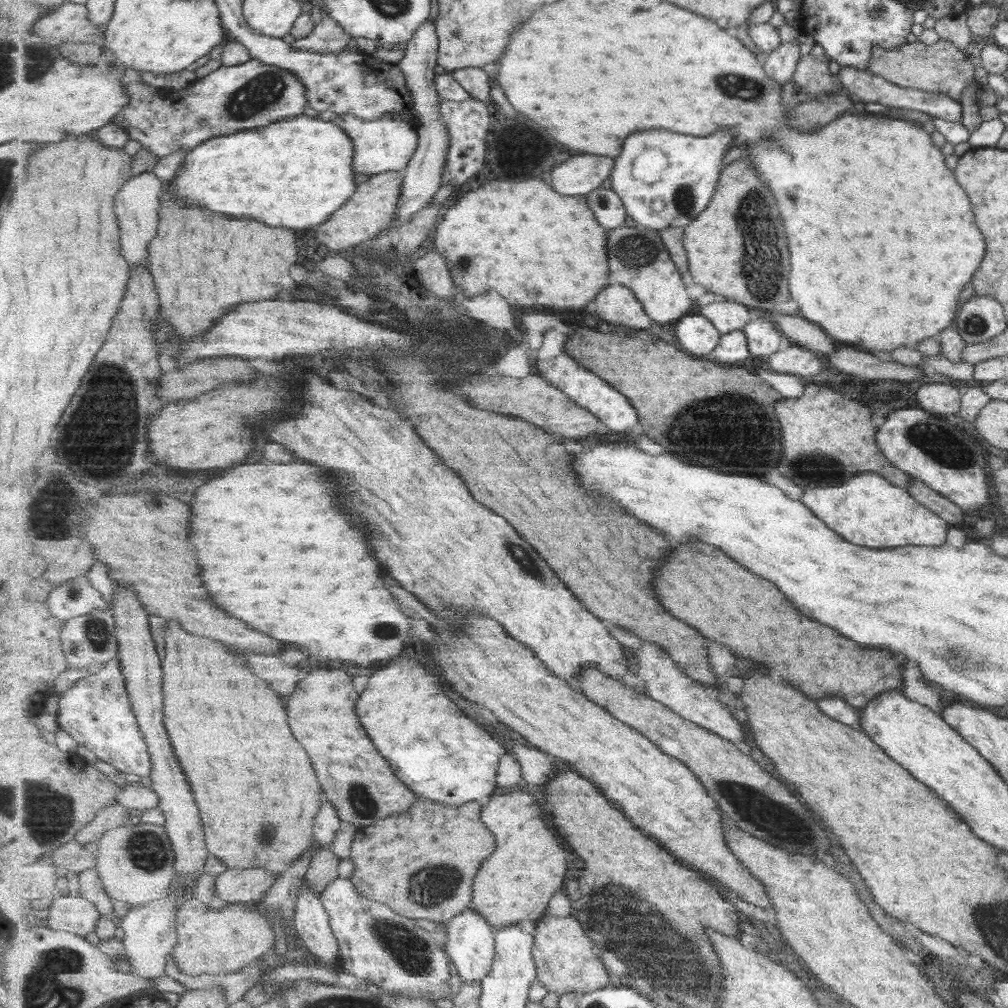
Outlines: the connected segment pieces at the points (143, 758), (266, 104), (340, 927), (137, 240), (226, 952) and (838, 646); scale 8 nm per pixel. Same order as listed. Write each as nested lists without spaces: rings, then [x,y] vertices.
[[[119,658],[110,660],[107,664],[92,670],[88,677],[84,677],[76,681],[73,686],[57,696],[49,696],[49,704],[58,716],[58,722],[61,728],[65,728],[69,735],[77,740],[81,746],[85,746],[92,751],[97,758],[111,765],[115,770],[125,774],[142,776],[151,776],[153,764],[148,742],[139,728],[139,722],[131,702],[129,702],[129,694],[127,694],[127,686],[125,686],[125,675],[121,668]]]
[[[251,59],[240,65],[221,65],[215,72],[198,78],[185,90],[158,89],[153,85],[140,83],[126,84],[130,101],[112,123],[125,128],[132,140],[149,149],[158,159],[172,152],[191,152],[206,140],[217,136],[229,136],[241,131],[251,131],[276,123],[279,120],[295,118],[308,107],[308,96],[304,82],[290,70],[275,68],[262,60]]]
[[[340,876],[327,885],[322,903],[330,916],[332,931],[340,946],[340,965],[349,974],[353,974],[359,981],[371,981],[381,991],[392,995],[431,997],[433,992],[449,987],[451,970],[444,946],[435,939],[433,932],[419,928],[408,916],[394,911],[388,904],[371,900],[361,894],[356,885],[349,878]]]
[[[153,171],[131,177],[121,192],[117,194],[117,217],[121,226],[121,244],[125,244],[125,256],[131,268],[147,268],[150,255],[149,244],[155,240],[160,225],[161,195],[164,181],[157,178]]]
[[[197,898],[186,900],[177,911],[178,943],[172,959],[177,969],[185,974],[231,974],[253,964],[263,954],[272,952],[275,946],[275,932],[261,907],[254,907],[249,902],[226,902],[225,908],[211,908]]]
[[[699,540],[693,544],[679,544],[673,550],[673,554],[665,560],[665,564],[661,564],[661,568],[657,570],[653,584],[661,604],[665,604],[665,608],[669,608],[673,616],[685,620],[687,624],[693,624],[693,628],[697,628],[703,636],[735,650],[733,654],[737,656],[745,656],[755,662],[765,660],[771,672],[781,674],[791,684],[797,684],[797,688],[801,688],[801,692],[805,692],[805,696],[809,696],[811,700],[837,696],[847,704],[851,704],[858,712],[871,698],[875,698],[875,694],[883,690],[897,690],[901,682],[901,672],[899,672],[899,662],[903,660],[901,656],[893,656],[887,650],[863,648],[843,638],[835,630],[805,618],[799,610],[793,608],[793,604],[773,582],[749,572],[747,568],[743,568],[741,564],[737,564],[725,552],[721,552],[711,544]]]

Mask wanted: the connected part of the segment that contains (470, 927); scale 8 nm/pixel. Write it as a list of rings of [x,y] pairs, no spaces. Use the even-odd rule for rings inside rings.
[[[467,909],[463,914],[454,916],[446,926],[446,952],[454,960],[461,981],[483,981],[491,972],[496,955],[497,929],[487,922],[476,910]]]

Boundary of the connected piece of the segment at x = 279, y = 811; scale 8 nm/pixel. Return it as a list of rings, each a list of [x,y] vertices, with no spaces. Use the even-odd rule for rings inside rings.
[[[178,620],[168,621],[166,657],[162,659],[162,667],[164,672],[165,727],[169,732],[169,737],[171,737],[175,755],[183,766],[187,780],[191,783],[193,794],[197,796],[197,806],[201,808],[201,816],[209,816],[209,818],[203,818],[205,820],[203,823],[205,833],[208,834],[206,841],[210,854],[217,857],[229,869],[266,868],[274,874],[283,875],[300,856],[308,854],[312,847],[316,846],[315,821],[316,816],[320,814],[319,802],[324,804],[323,798],[325,798],[321,784],[317,780],[317,774],[311,766],[311,758],[309,758],[307,750],[297,742],[297,738],[293,736],[293,732],[289,728],[289,720],[287,720],[289,716],[287,716],[285,704],[281,702],[277,692],[269,688],[271,686],[269,681],[265,682],[265,680],[261,680],[260,676],[251,672],[251,669],[247,667],[246,660],[242,660],[240,656],[235,656],[233,652],[229,652],[227,646],[217,642],[217,640],[203,638],[203,636],[187,632]]]

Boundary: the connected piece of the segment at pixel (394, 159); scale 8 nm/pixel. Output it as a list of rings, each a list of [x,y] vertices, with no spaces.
[[[385,113],[379,120],[366,121],[354,114],[337,115],[333,120],[356,144],[354,156],[354,171],[361,174],[378,175],[389,171],[402,171],[408,167],[409,162],[418,149],[420,135],[416,128],[401,117]]]

